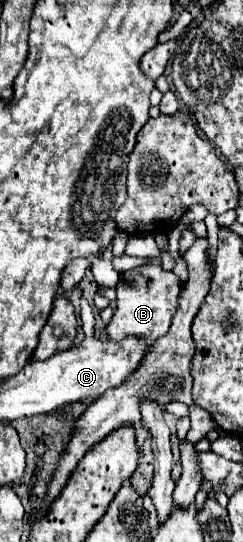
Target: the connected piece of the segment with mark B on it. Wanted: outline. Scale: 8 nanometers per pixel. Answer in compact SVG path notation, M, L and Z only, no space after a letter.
M149 259L149 265L145 267L121 273L121 279L117 283L117 309L107 325L109 339L121 341L129 335L137 335L145 337L149 343L155 343L155 339L163 337L169 331L179 291L179 279L175 273L163 271L159 259Z

